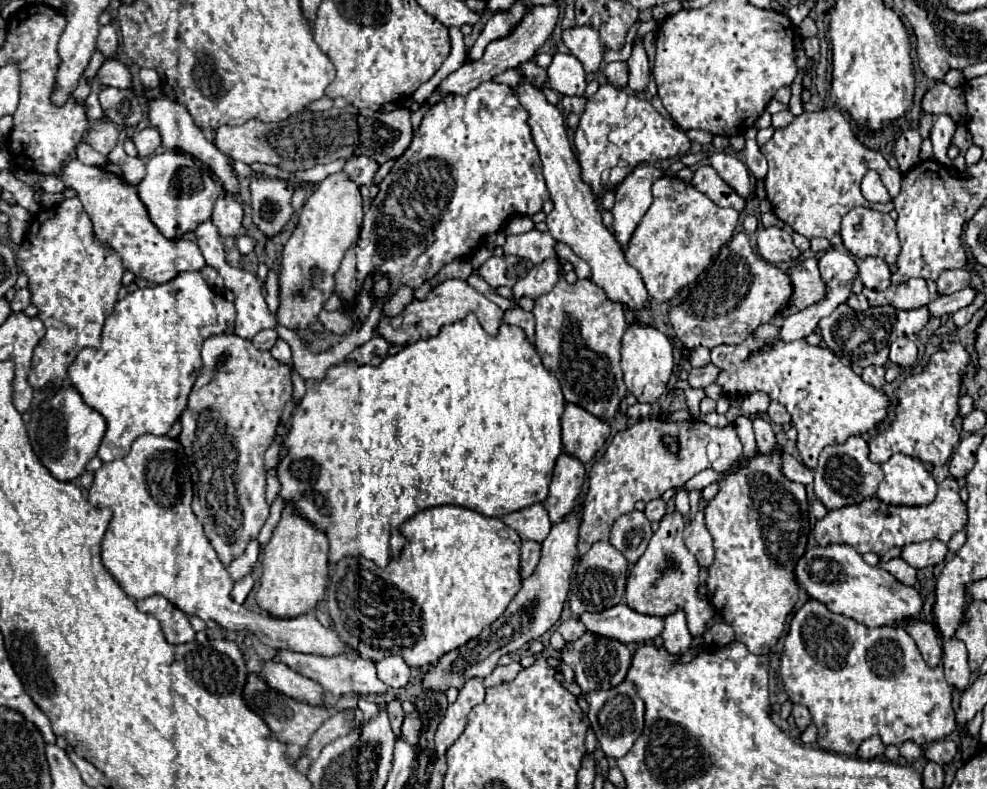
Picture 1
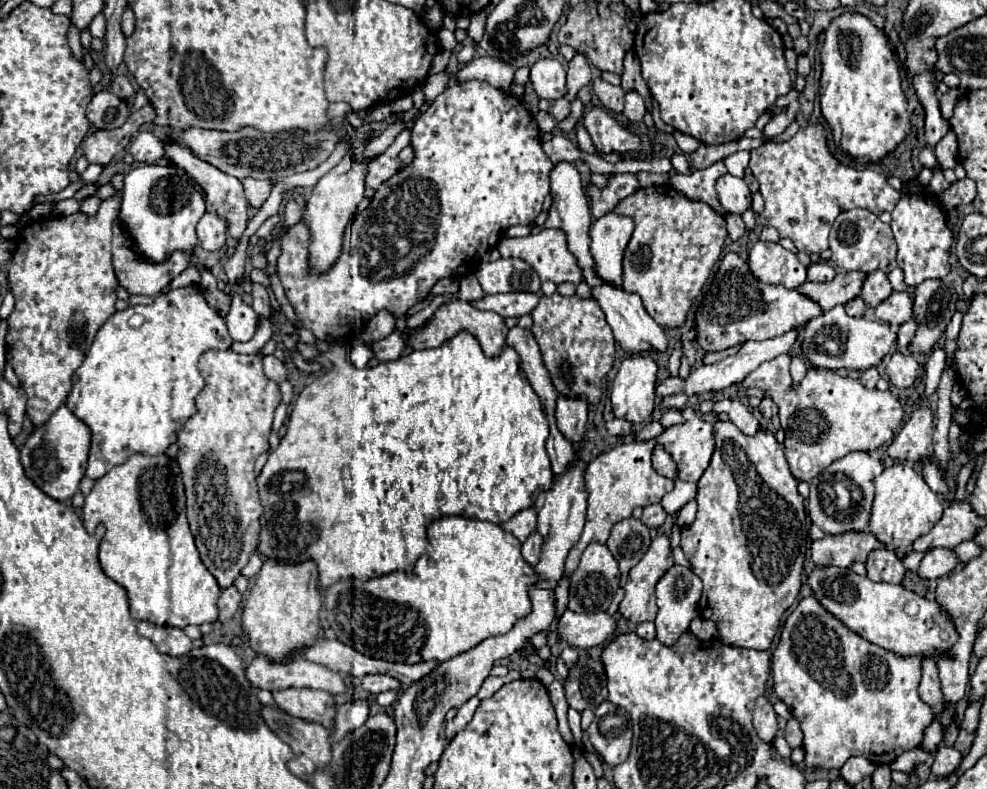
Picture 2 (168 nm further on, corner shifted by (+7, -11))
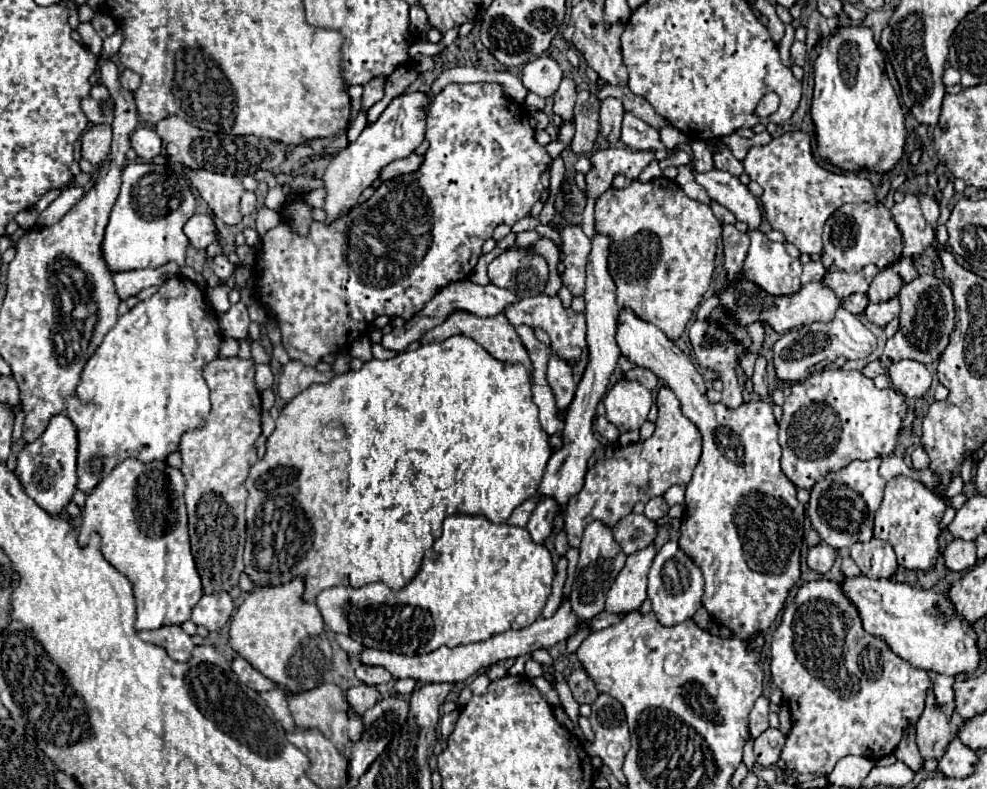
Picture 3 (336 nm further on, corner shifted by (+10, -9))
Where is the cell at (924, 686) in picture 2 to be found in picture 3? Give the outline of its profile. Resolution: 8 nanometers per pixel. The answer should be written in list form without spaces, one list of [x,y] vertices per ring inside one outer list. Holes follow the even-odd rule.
[[[928,691],[926,709],[916,723],[916,741],[922,759],[942,759],[950,739],[952,733],[948,727],[948,717],[934,705],[934,693]]]

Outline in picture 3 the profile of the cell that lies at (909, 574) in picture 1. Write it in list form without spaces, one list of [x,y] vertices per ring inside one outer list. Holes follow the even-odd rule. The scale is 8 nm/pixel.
[[[876,537],[868,543],[852,545],[850,557],[860,567],[862,575],[866,575],[870,579],[888,579],[894,575],[894,571],[898,567],[894,549]]]

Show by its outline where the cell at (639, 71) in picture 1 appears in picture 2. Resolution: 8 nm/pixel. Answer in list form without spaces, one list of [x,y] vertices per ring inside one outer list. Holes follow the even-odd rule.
[[[631,89],[631,91],[627,91],[627,95],[625,95],[625,109],[623,109],[623,113],[625,113],[625,117],[629,119],[629,121],[643,121],[643,115],[645,115],[645,101],[643,101],[643,97],[635,91],[635,89]]]

